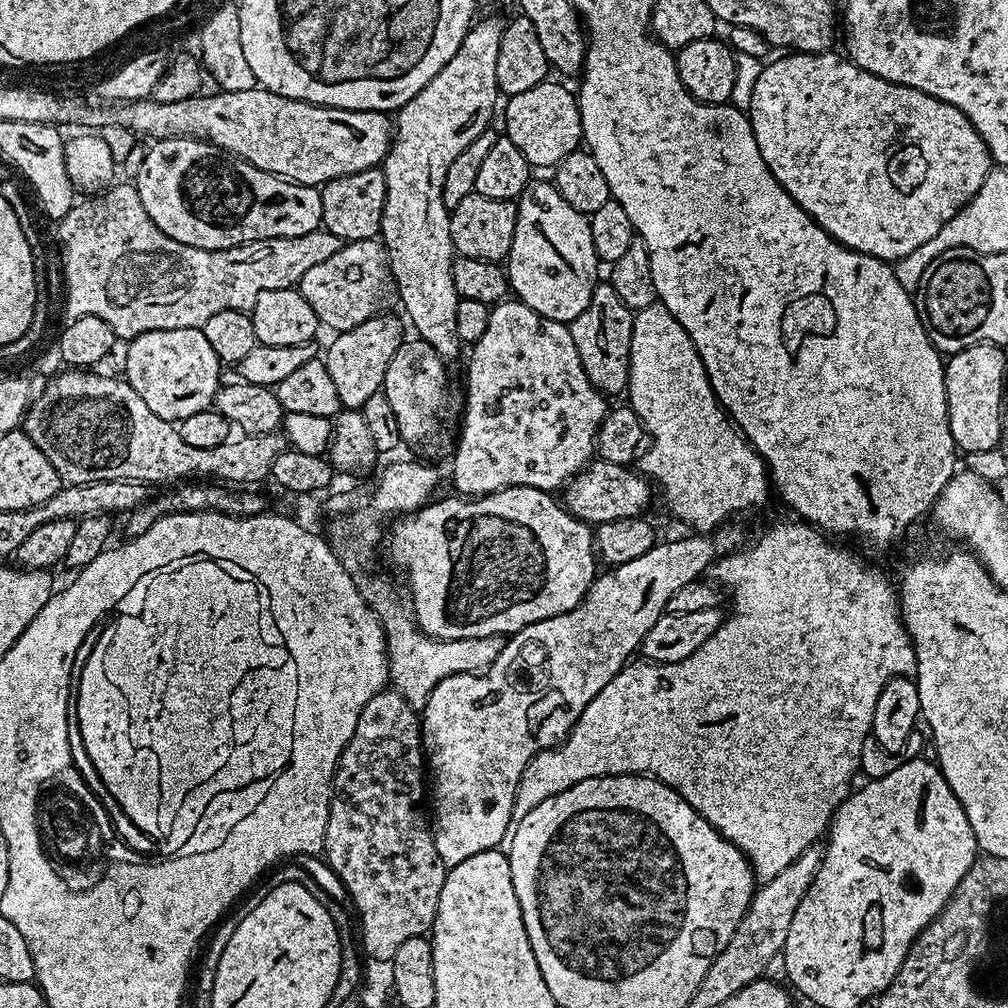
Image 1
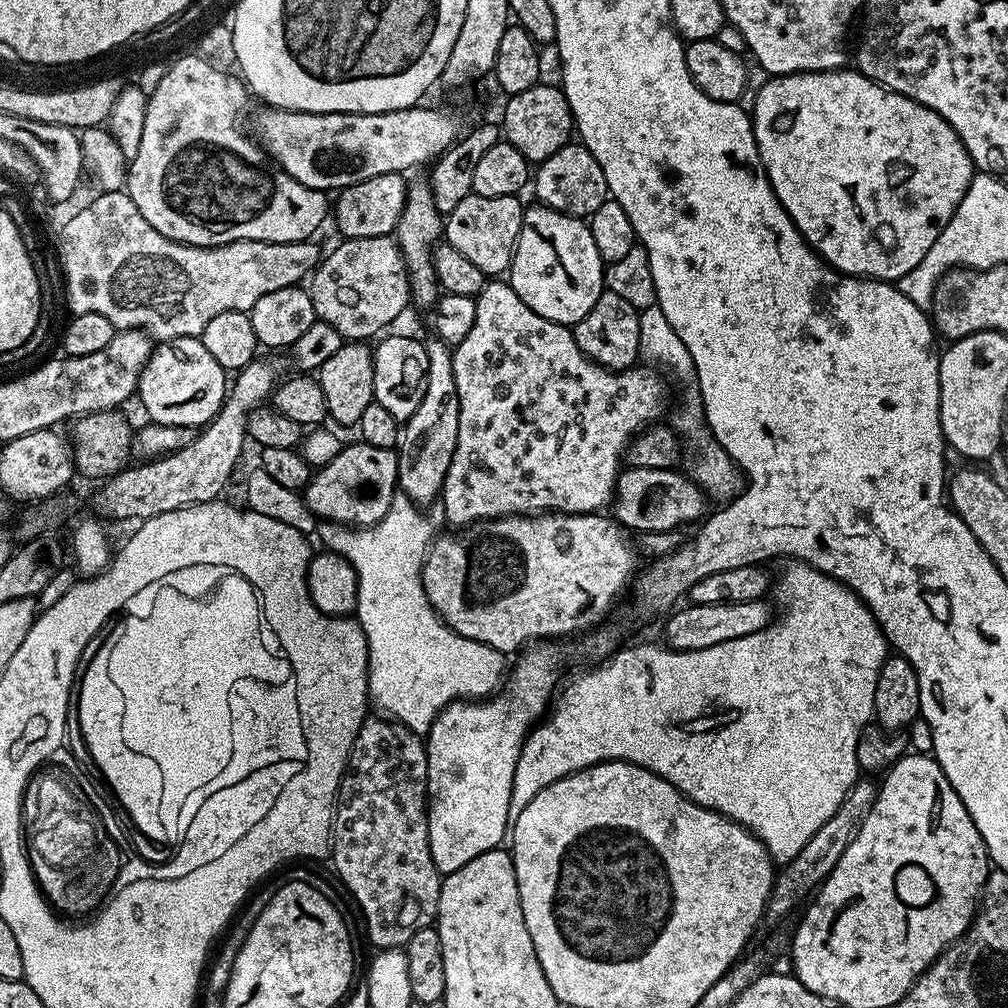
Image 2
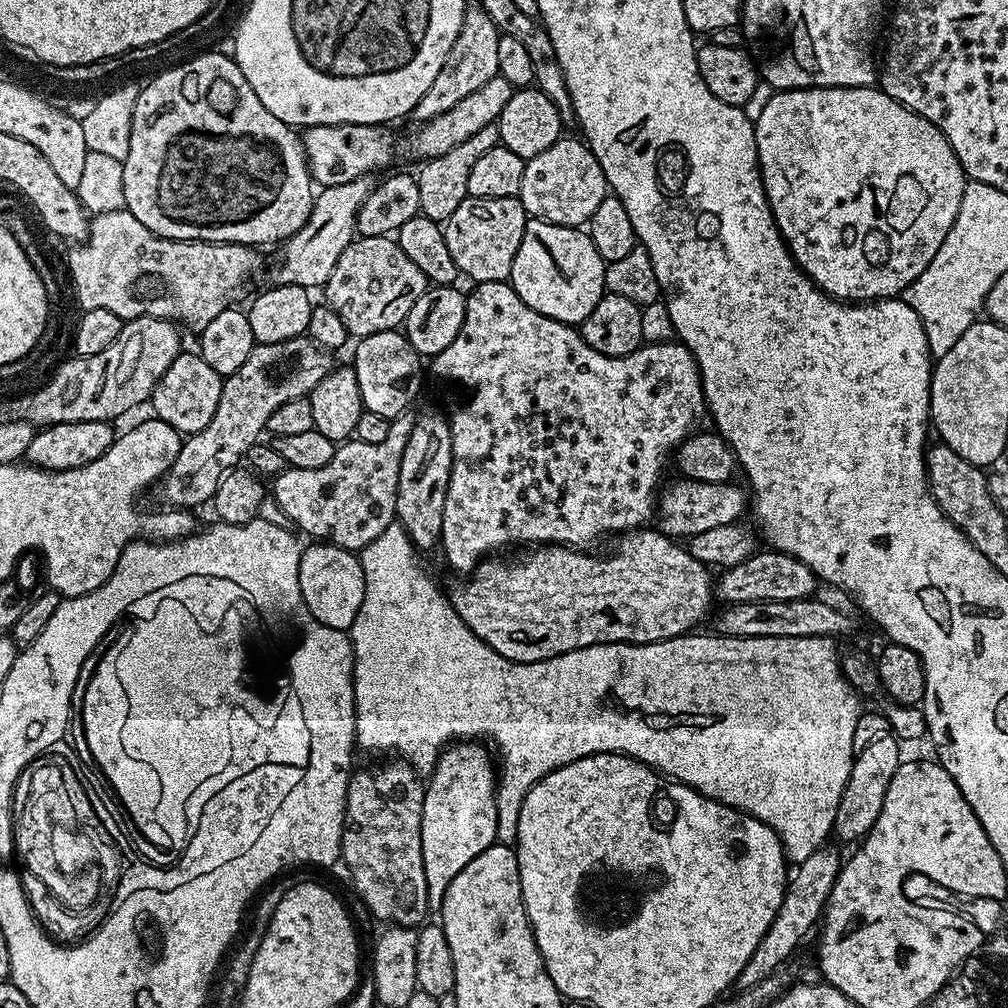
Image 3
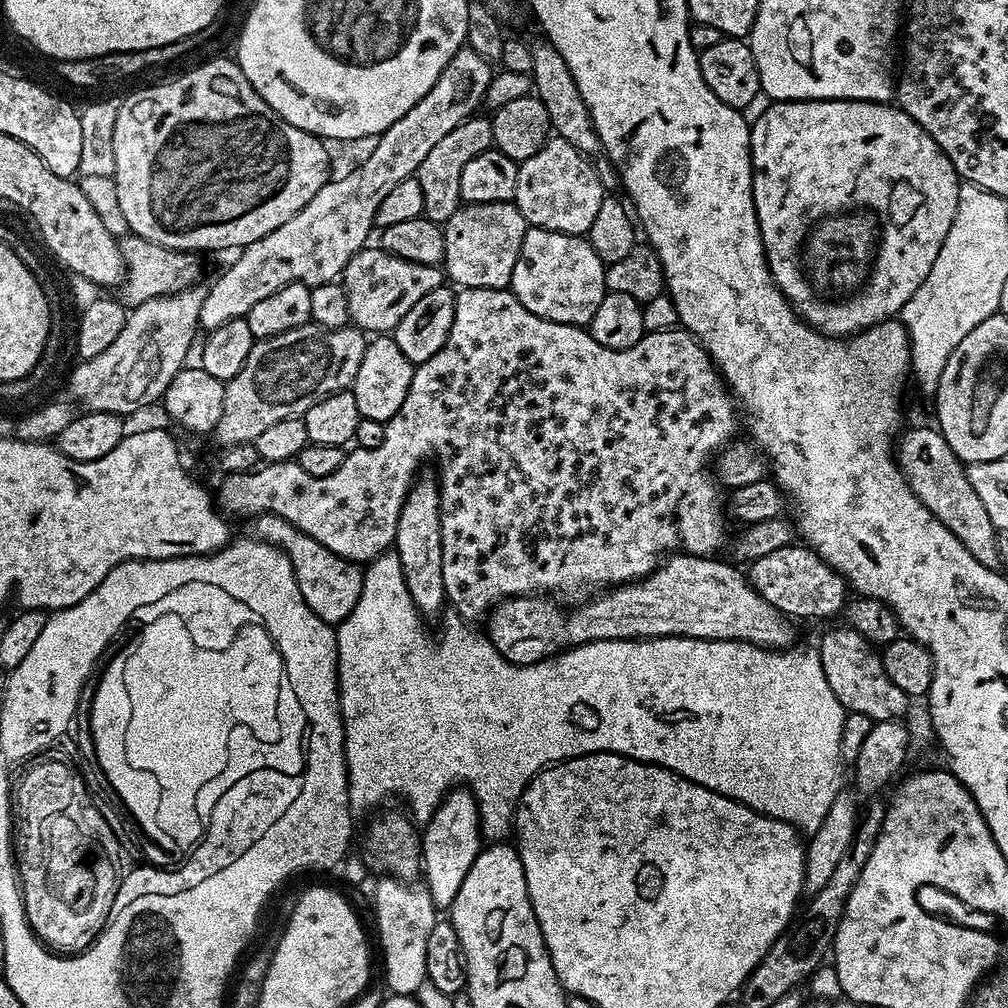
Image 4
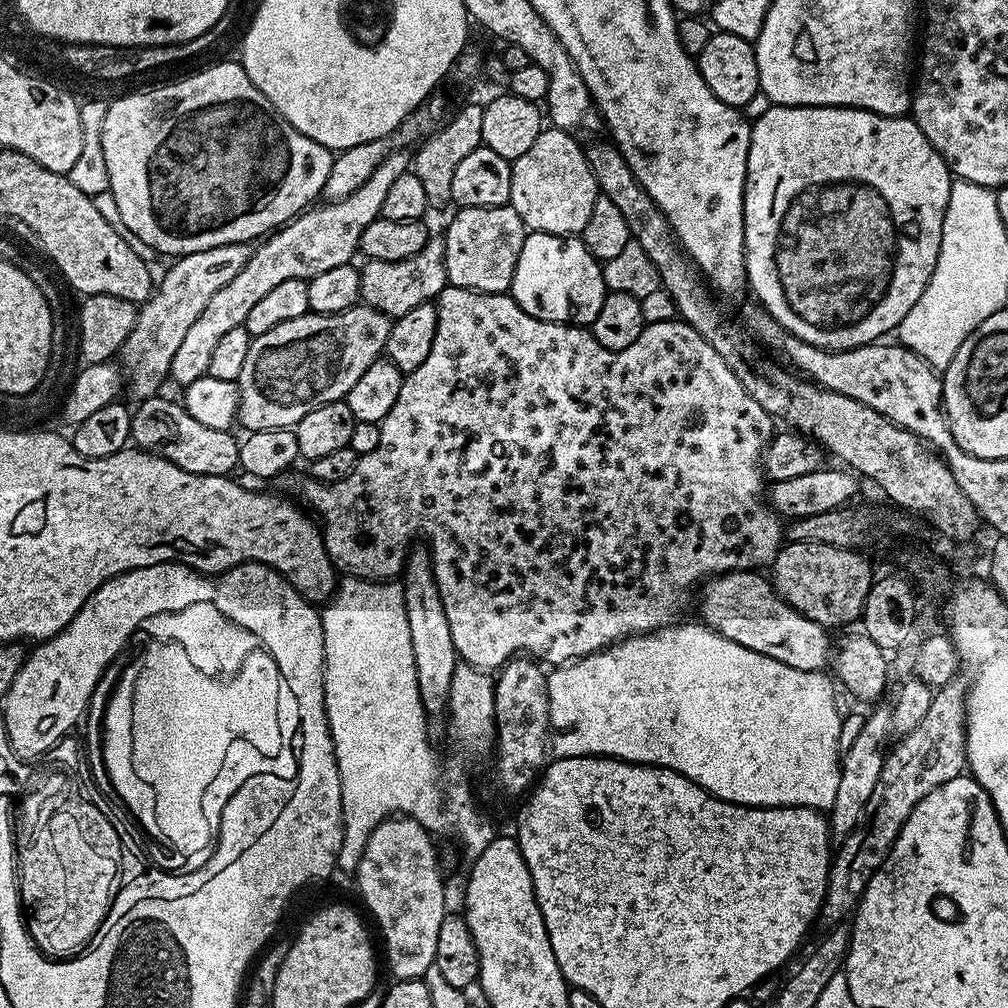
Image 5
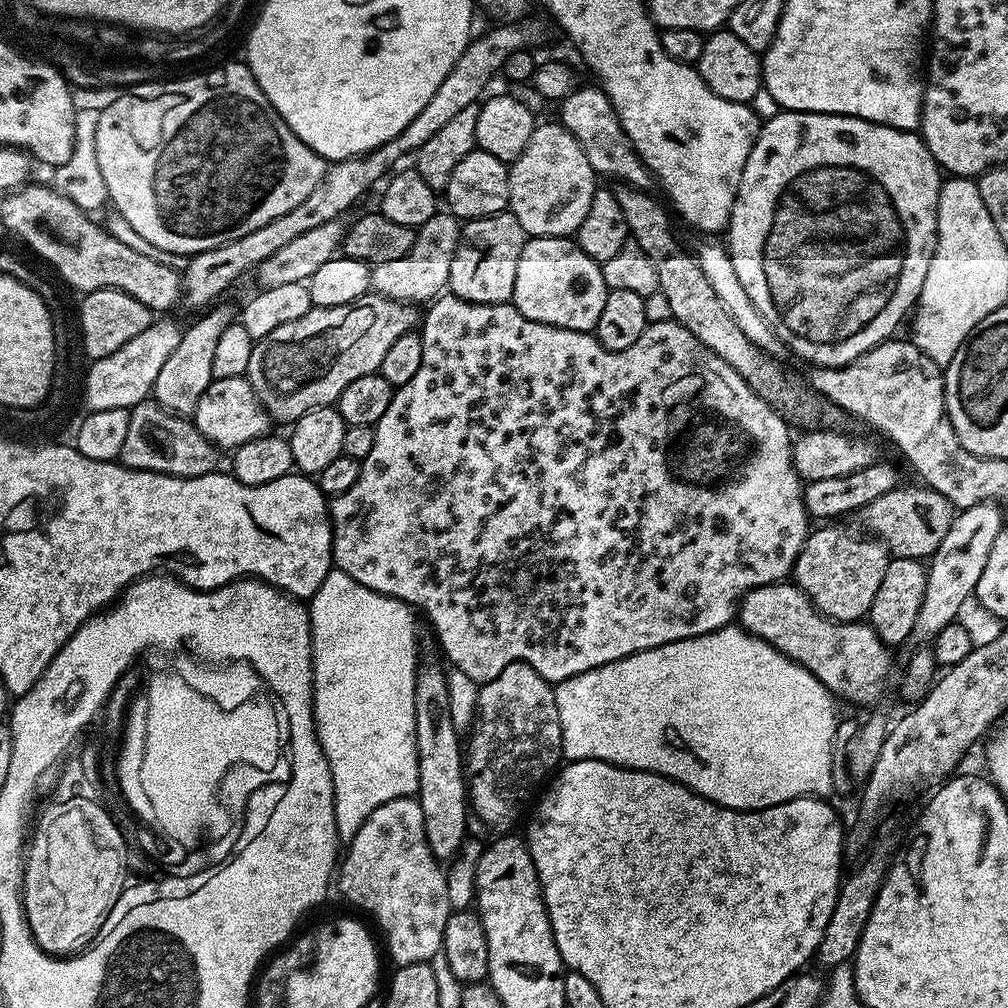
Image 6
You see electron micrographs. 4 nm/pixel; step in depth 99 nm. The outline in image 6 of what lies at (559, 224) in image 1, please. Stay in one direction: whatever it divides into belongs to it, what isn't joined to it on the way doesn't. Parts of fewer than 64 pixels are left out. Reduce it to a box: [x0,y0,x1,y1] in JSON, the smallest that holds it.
[511,236,610,332]

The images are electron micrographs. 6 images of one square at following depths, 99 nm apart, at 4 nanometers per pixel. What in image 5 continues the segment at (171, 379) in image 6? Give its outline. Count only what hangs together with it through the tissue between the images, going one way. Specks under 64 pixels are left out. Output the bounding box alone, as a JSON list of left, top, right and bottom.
[171,151,410,386]

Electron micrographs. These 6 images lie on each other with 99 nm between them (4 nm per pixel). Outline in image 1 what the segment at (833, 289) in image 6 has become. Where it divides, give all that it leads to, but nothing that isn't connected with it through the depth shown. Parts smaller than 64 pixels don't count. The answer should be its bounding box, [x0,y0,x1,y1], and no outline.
[746,50,994,262]

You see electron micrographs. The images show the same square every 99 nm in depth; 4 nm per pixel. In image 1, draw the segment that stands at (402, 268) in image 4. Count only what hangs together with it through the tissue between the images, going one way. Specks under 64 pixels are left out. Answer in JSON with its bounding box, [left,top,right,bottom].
[298,238,398,333]

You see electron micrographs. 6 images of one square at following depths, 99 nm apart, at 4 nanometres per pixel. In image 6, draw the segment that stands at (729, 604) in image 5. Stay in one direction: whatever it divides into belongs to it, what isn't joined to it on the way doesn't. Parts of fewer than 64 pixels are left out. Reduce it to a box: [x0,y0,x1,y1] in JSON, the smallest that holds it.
[738,583,893,704]

